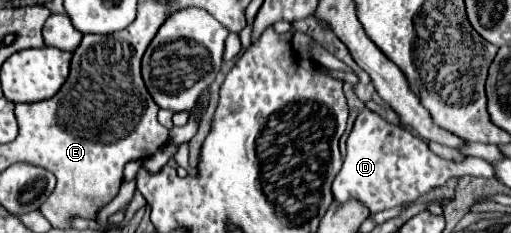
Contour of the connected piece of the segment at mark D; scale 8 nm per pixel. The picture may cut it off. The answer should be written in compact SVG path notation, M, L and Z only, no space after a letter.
M363 110L347 138L347 156L343 160L341 172L333 182L333 196L341 204L357 200L365 204L371 214L375 214L381 210L397 208L401 204L411 204L429 190L443 186L449 178L459 178L465 174L495 178L495 168L483 158L467 158L463 162L443 160L433 154L427 142L413 134L409 128L395 126L385 118L379 118L379 114Z

